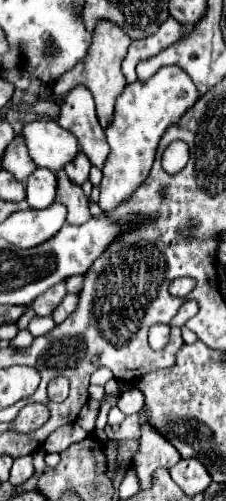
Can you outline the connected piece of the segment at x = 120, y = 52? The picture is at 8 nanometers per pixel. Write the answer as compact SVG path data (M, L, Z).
M108 20L96 24L96 28L92 32L92 48L88 50L88 56L80 64L76 64L76 68L72 68L72 72L66 72L56 82L54 92L58 96L58 102L60 102L62 94L68 92L68 88L72 90L76 84L84 84L92 92L94 102L96 102L98 120L106 128L112 122L114 100L116 100L116 96L124 88L124 76L120 72L120 64L122 64L122 60L124 60L126 50L128 50L130 44L132 44L132 40L128 40L128 36L124 36L124 32L120 32L120 28L116 28L116 24L108 24Z

